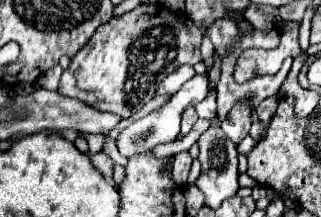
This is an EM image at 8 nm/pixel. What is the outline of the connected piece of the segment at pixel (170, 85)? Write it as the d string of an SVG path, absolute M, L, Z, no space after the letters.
M182 65L180 69L176 69L174 73L170 73L158 87L158 95L174 95L188 79L192 79L196 75L194 67L190 65Z

